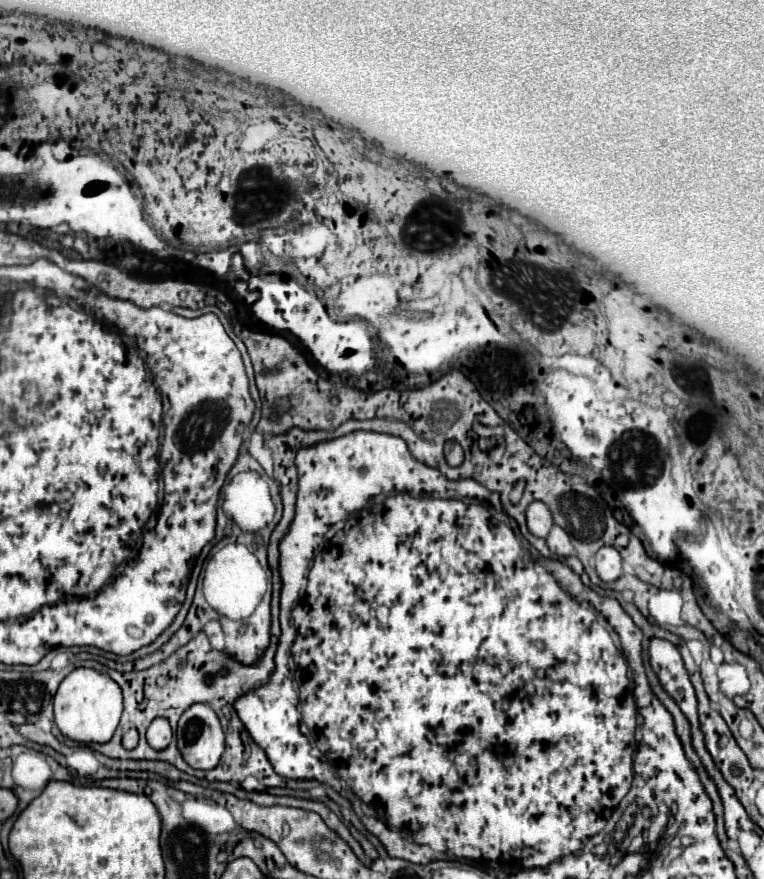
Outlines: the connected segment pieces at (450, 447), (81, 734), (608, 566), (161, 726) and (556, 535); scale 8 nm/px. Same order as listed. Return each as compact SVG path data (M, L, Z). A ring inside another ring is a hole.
M447 442L445 444L445 460L449 466L461 466L463 464L463 448L457 442Z
M75 668L59 684L59 690L53 698L55 724L61 734L73 742L99 742L105 744L113 738L121 714L123 714L123 692L121 686L111 680L107 674L101 674L93 668Z
M603 546L595 554L595 568L597 568L597 574L603 582L615 582L623 574L621 566L623 566L621 556L611 546Z
M155 718L155 720L151 722L151 726L147 728L147 742L149 742L149 746L155 748L155 750L167 748L169 742L171 742L171 738L173 738L171 726L169 726L169 722L163 720L163 718Z
M559 526L551 528L551 532L547 536L547 546L557 556L571 556L571 554L575 554L575 548L573 548L567 532L563 532L563 528L559 528Z

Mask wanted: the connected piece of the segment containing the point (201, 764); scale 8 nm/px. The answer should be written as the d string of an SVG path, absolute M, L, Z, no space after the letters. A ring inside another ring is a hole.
M193 704L177 726L177 744L185 762L197 770L211 770L225 750L221 722L207 704Z

